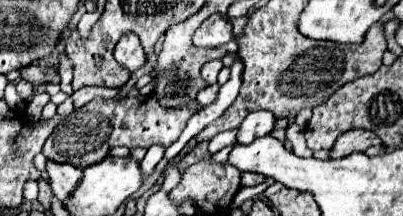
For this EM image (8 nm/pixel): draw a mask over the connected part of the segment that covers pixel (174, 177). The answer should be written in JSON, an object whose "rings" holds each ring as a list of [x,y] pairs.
{"rings":[[[176,157],[176,159],[172,159],[172,161],[170,161],[166,167],[162,189],[167,193],[176,187],[182,178],[182,174],[178,171],[178,163],[180,163],[180,159],[182,159],[182,157]]]}

